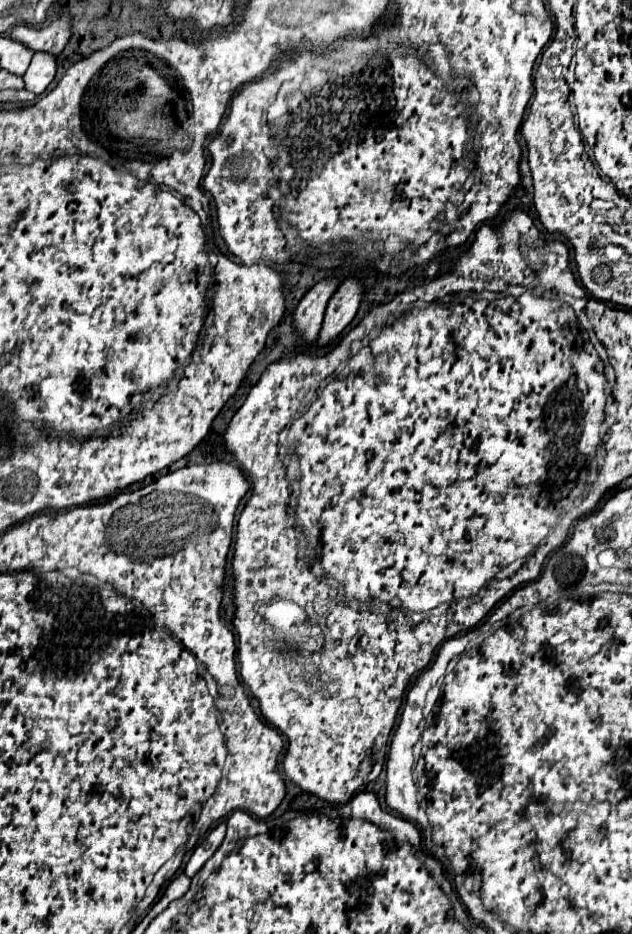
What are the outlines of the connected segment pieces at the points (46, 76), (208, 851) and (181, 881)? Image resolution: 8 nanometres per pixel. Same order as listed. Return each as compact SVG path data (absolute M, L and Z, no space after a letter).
M34 53L32 63L24 75L24 87L36 95L40 95L52 81L56 75L56 57L54 55L42 55L42 53Z
M218 823L218 825L216 825L214 829L210 829L210 833L198 843L198 847L194 849L190 861L188 861L186 867L184 867L184 873L186 873L188 877L194 877L194 875L202 869L202 865L214 855L214 851L220 847L220 843L222 843L222 839L224 839L224 833L226 833L226 823Z
M180 873L180 875L166 887L164 895L162 895L160 901L152 907L152 911L164 911L172 901L180 899L180 897L188 891L188 887L190 887L190 879L188 879L184 873Z

